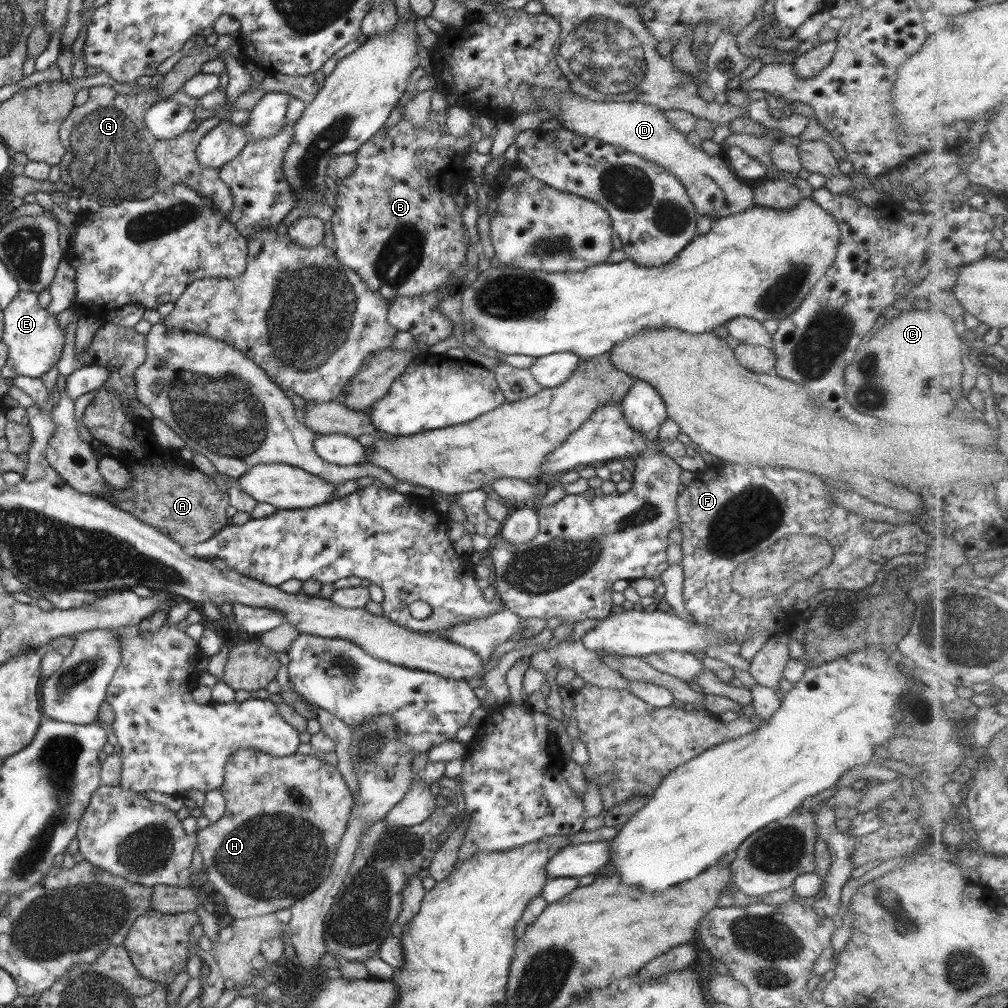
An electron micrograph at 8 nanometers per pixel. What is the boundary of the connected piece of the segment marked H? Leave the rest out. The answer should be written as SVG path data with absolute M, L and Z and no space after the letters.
M253 748L239 749L231 753L227 757L227 761L225 761L223 782L219 790L225 799L223 816L217 822L209 823L208 826L199 829L194 834L194 838L197 851L199 851L203 859L202 864L203 869L207 873L207 883L213 886L215 893L219 893L223 897L223 908L230 917L236 919L247 918L248 916L261 916L261 914L269 914L269 912L277 912L277 910L289 908L297 899L301 899L313 892L320 882L328 876L339 840L345 831L352 808L351 791L347 788L336 765L319 760L313 754L301 755L296 752L289 756L274 757Z

